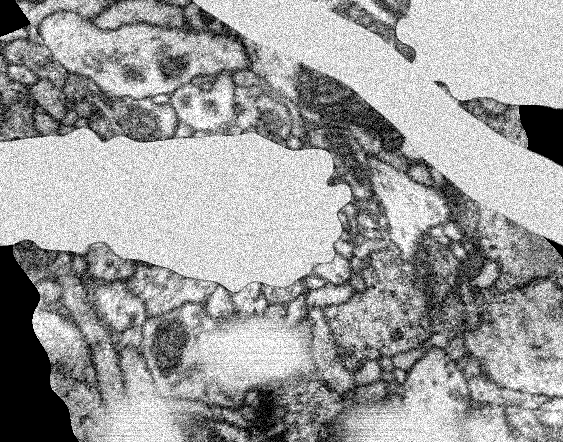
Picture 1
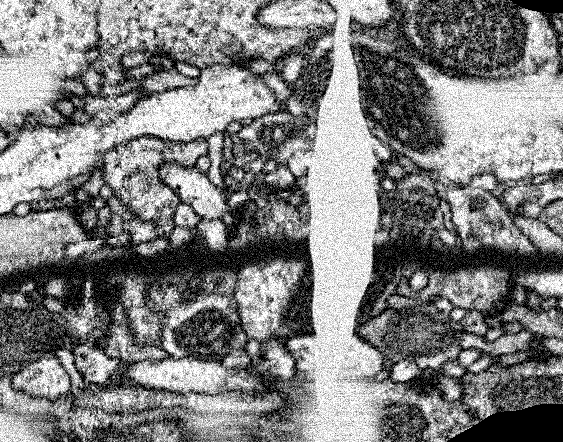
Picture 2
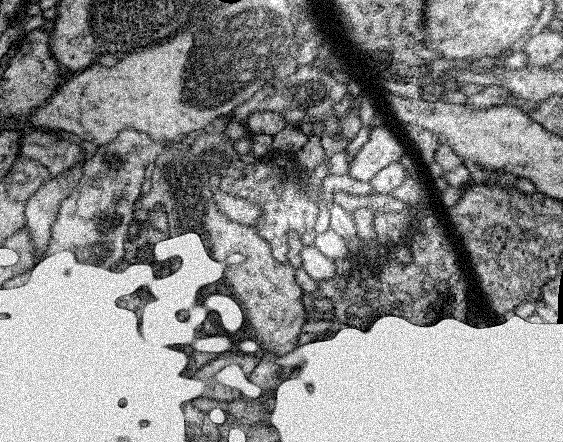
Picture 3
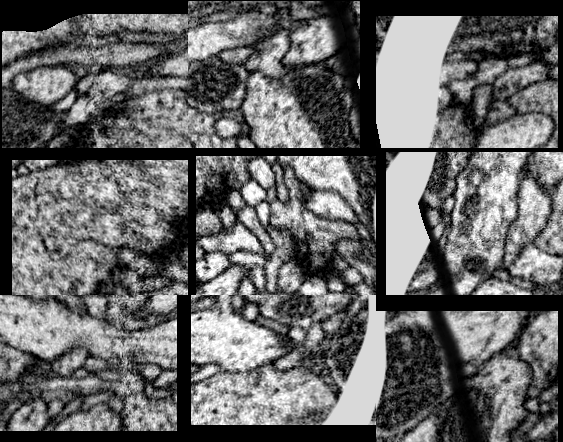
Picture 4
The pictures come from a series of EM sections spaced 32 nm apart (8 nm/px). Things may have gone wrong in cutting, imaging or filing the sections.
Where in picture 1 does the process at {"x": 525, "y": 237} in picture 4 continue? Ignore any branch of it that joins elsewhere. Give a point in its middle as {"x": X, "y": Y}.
{"x": 145, "y": 9}

